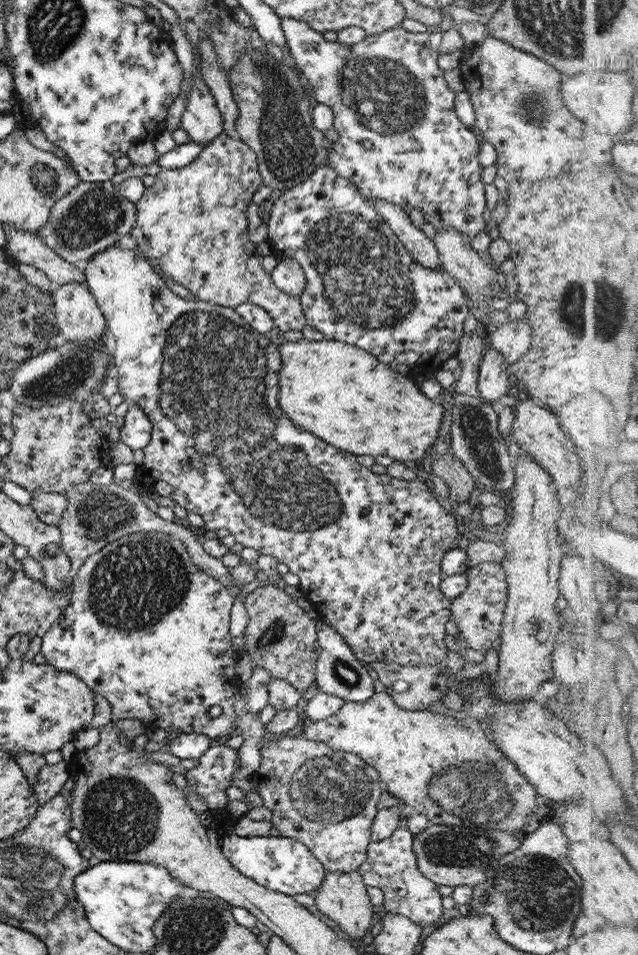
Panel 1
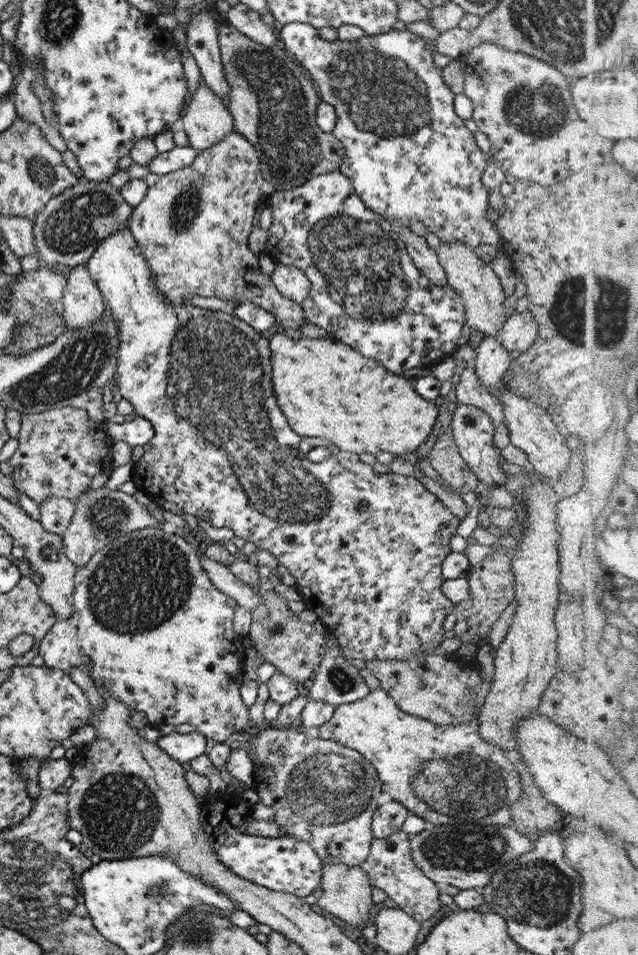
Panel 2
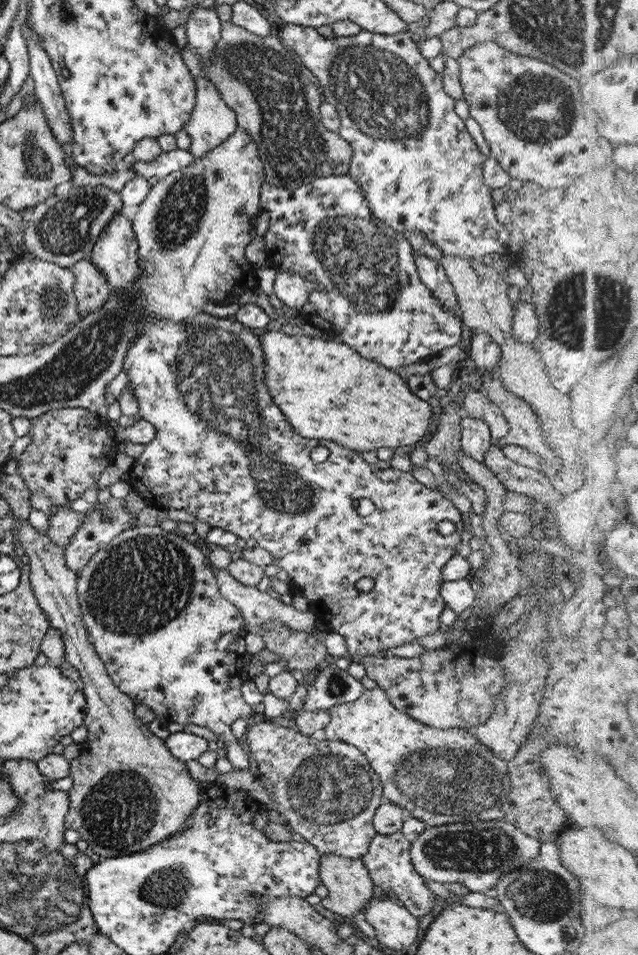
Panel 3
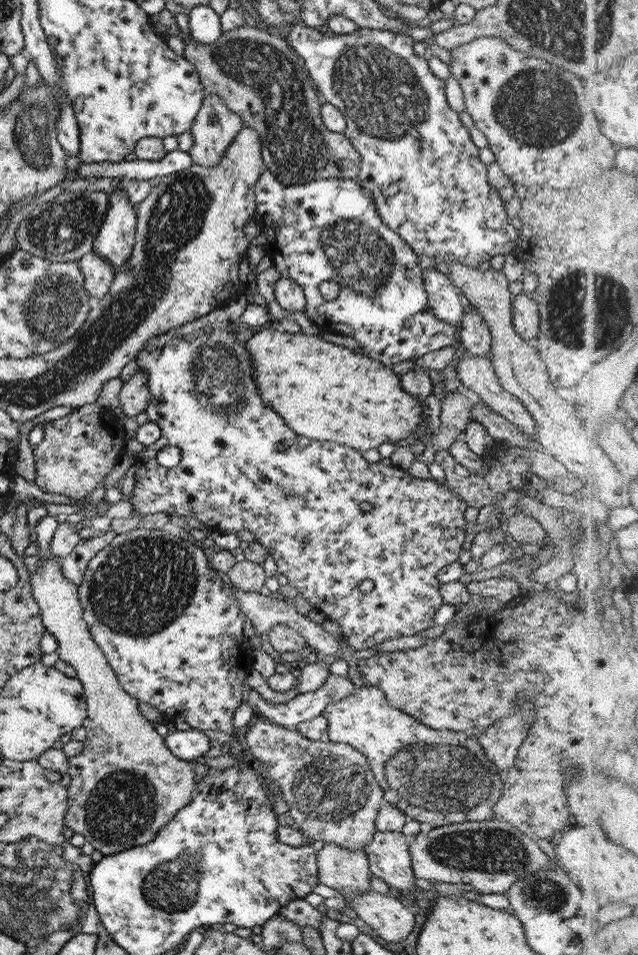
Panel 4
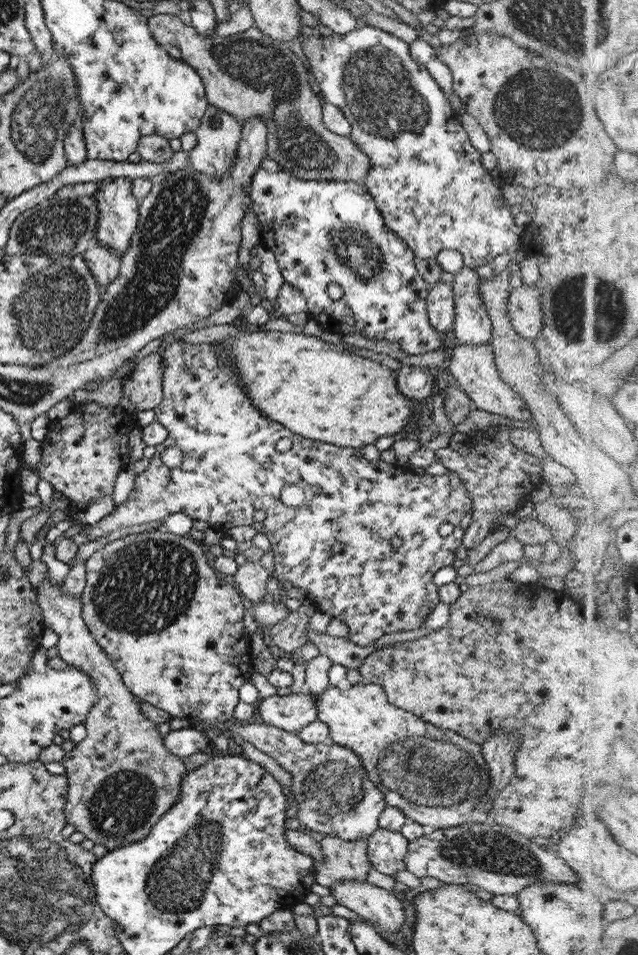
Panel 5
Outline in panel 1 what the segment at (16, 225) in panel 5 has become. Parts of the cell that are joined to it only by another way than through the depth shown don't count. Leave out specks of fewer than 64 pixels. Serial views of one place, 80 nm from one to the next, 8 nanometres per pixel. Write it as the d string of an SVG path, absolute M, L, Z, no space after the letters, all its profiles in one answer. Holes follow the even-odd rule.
M80 181L50 206L46 223L38 230L38 238L56 256L82 270L91 256L116 244L125 234L130 234L134 222L134 203L117 194L116 187L110 181Z

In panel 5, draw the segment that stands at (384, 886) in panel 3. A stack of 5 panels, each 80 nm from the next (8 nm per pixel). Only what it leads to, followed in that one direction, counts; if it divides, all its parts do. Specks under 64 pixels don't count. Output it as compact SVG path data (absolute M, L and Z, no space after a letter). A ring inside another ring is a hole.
M377 827L366 838L366 853L372 868L395 881L395 872L404 868L408 840L399 832Z

